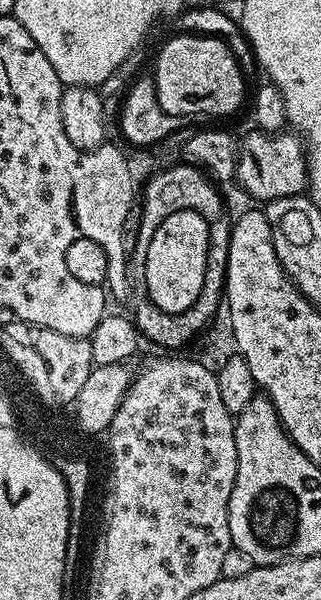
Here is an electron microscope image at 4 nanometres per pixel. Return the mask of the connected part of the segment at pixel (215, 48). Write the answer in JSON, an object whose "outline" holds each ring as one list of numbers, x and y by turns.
{"outline":[[179,33,179,38,170,38,162,46,158,59,154,62,152,77,160,108,172,116,185,119,189,114,230,114,242,106,246,94,247,79,229,45,221,37,199,36,196,33]]}

